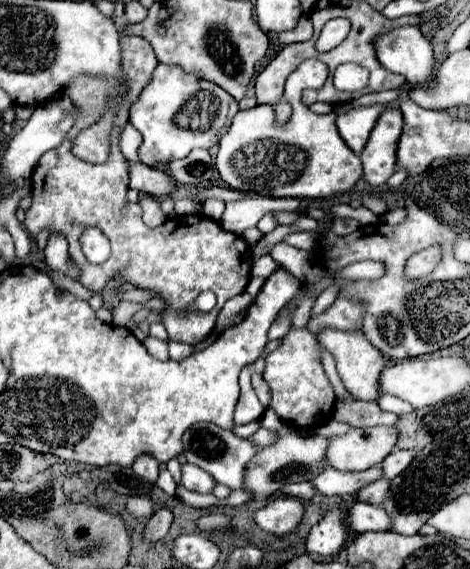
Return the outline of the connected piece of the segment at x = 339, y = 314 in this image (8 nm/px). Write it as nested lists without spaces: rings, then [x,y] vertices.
[[[336,299],[334,305],[324,313],[308,321],[308,329],[312,333],[324,329],[324,327],[336,327],[336,329],[360,329],[362,327],[362,303]]]

